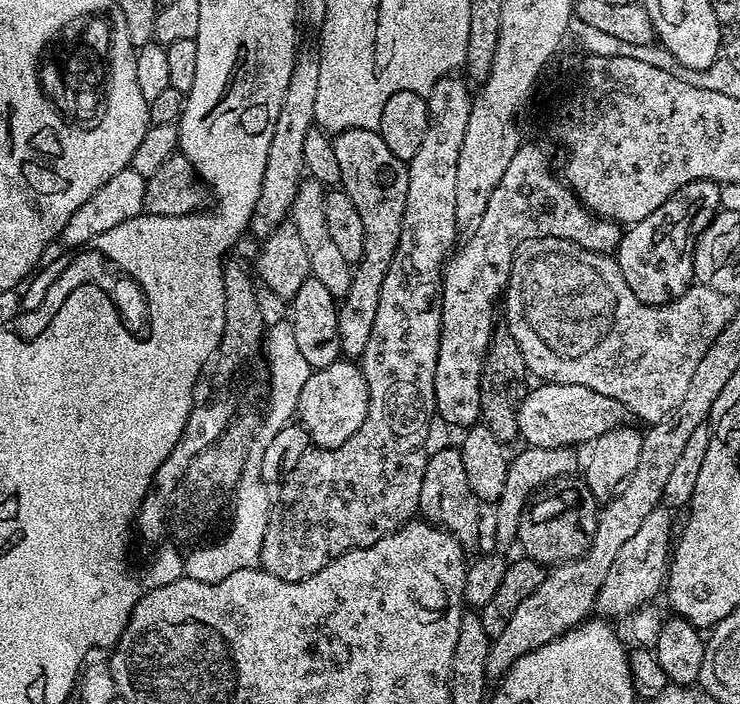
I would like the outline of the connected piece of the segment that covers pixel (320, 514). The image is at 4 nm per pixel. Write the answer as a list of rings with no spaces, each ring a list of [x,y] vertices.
[[[449,74],[443,76],[426,93],[428,102],[426,138],[422,141],[422,147],[418,149],[418,154],[414,154],[414,158],[407,161],[409,190],[406,191],[405,213],[402,214],[401,234],[399,235],[397,249],[394,250],[393,261],[390,262],[390,268],[386,270],[386,276],[382,281],[381,297],[378,299],[378,312],[375,315],[374,328],[370,333],[370,338],[367,339],[365,352],[358,359],[362,374],[366,378],[366,386],[368,387],[366,422],[362,422],[362,426],[358,426],[358,430],[354,434],[350,434],[350,438],[346,438],[346,442],[342,442],[342,446],[337,448],[309,447],[308,452],[302,454],[302,458],[288,471],[279,485],[278,491],[280,491],[280,496],[278,492],[272,505],[270,522],[266,522],[266,538],[262,542],[262,554],[260,555],[259,562],[259,567],[270,574],[274,574],[274,578],[282,578],[286,582],[298,582],[299,580],[310,578],[310,574],[318,574],[318,570],[322,570],[322,566],[330,566],[330,562],[334,562],[334,558],[338,558],[355,548],[374,546],[374,542],[378,542],[378,538],[386,538],[386,534],[398,530],[403,524],[409,523],[417,515],[420,507],[420,495],[422,494],[422,474],[426,470],[426,462],[430,455],[429,449],[424,449],[428,444],[428,423],[434,420],[436,416],[436,398],[438,395],[436,363],[440,357],[440,323],[442,322],[440,307],[442,306],[444,274],[448,257],[457,243],[456,231],[458,231],[458,225],[456,223],[454,186],[458,183],[458,154],[462,154],[462,142],[466,139],[466,126],[470,123],[470,110],[472,109],[472,101],[474,99],[474,92],[471,92],[471,90],[473,91],[467,79],[461,78],[459,80],[456,74]]]

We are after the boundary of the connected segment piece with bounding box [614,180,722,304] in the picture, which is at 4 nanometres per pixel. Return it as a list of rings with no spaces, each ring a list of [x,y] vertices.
[[[695,180],[682,190],[678,190],[654,214],[642,222],[631,225],[621,235],[620,246],[614,253],[626,278],[626,286],[644,304],[668,304],[676,300],[692,287],[696,271],[693,254],[696,253],[696,242],[710,226],[716,213],[721,211],[721,185],[712,180]]]

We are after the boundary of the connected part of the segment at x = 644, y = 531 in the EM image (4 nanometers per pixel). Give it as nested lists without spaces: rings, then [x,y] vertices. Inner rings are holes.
[[[667,507],[654,509],[642,522],[641,528],[634,533],[634,538],[626,541],[626,546],[614,558],[610,570],[606,573],[606,582],[602,582],[602,590],[598,590],[595,611],[609,621],[617,622],[631,617],[642,605],[655,601],[656,595],[663,593],[668,579],[668,566],[674,551],[674,532],[672,536],[673,513]]]

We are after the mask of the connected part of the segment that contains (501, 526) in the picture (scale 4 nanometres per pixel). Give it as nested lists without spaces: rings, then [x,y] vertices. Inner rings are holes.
[[[524,446],[521,449],[517,456],[511,457],[506,470],[506,483],[499,500],[494,504],[494,508],[496,508],[496,540],[500,544],[508,544],[511,540],[513,543],[519,537],[522,514],[541,489],[559,481],[556,480],[559,476],[564,476],[567,472],[579,473],[582,468],[582,456],[581,453],[580,456],[576,453],[579,451],[575,447],[534,448]]]

